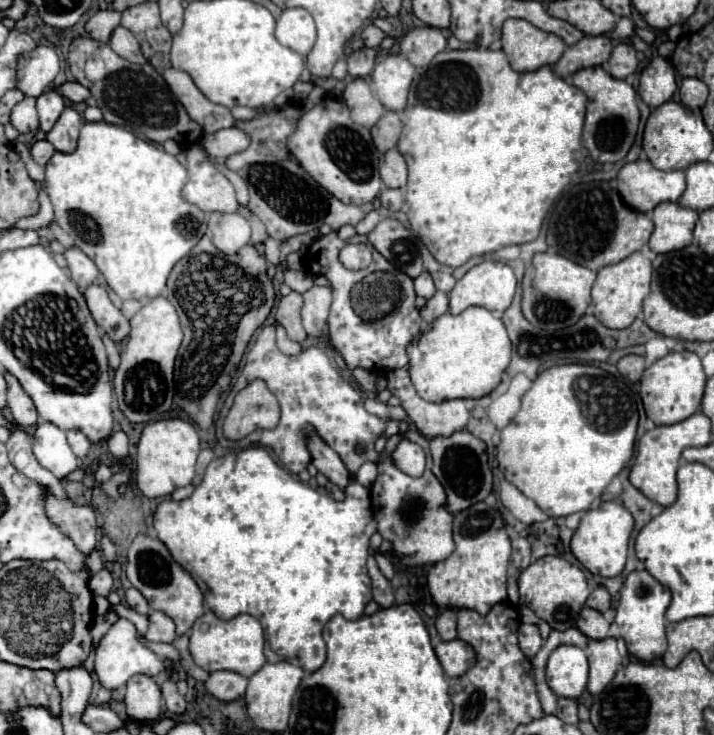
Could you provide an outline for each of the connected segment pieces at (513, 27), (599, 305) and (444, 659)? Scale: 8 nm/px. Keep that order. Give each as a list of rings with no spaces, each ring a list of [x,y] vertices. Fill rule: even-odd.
[[[508,19],[502,31],[502,51],[518,73],[554,65],[566,51],[566,43],[524,19]]]
[[[632,253],[616,265],[602,267],[592,287],[592,305],[596,319],[610,329],[626,329],[632,325],[636,315],[642,311],[642,301],[650,293],[650,275],[652,263],[642,253]]]
[[[452,639],[452,641],[440,641],[436,647],[436,657],[440,659],[446,677],[460,677],[466,673],[474,663],[476,655],[474,649],[464,643],[462,639]]]

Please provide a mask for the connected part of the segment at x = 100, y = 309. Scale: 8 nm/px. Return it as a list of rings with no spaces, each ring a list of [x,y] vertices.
[[[90,285],[84,293],[88,309],[96,321],[96,325],[110,335],[114,341],[122,341],[130,333],[130,321],[122,315],[118,307],[108,297],[108,291],[100,285]]]

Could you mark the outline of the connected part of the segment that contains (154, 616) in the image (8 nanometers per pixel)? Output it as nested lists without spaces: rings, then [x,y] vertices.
[[[150,611],[150,629],[146,633],[146,639],[158,643],[172,643],[176,639],[174,621],[168,615],[162,615],[162,611]]]

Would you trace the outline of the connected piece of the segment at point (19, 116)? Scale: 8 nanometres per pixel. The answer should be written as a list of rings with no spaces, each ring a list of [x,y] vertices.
[[[24,97],[20,103],[14,105],[10,123],[18,133],[30,133],[38,129],[38,115],[36,115],[36,99]]]

